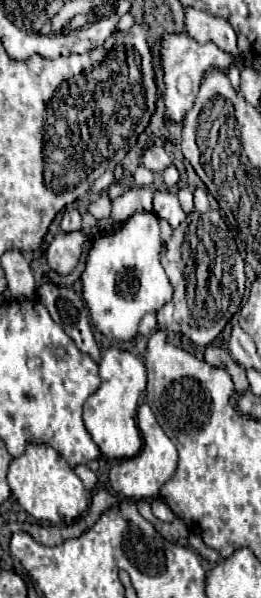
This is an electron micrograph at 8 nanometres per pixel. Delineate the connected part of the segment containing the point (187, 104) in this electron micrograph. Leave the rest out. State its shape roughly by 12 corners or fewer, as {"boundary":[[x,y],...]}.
{"boundary":[[185,34],[163,38],[165,116],[183,120],[201,76],[233,58]]}

